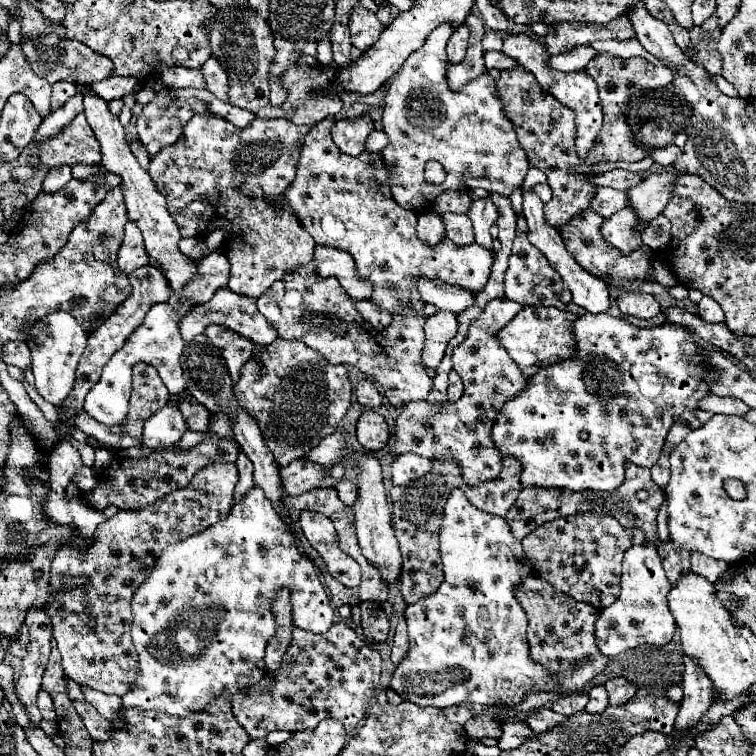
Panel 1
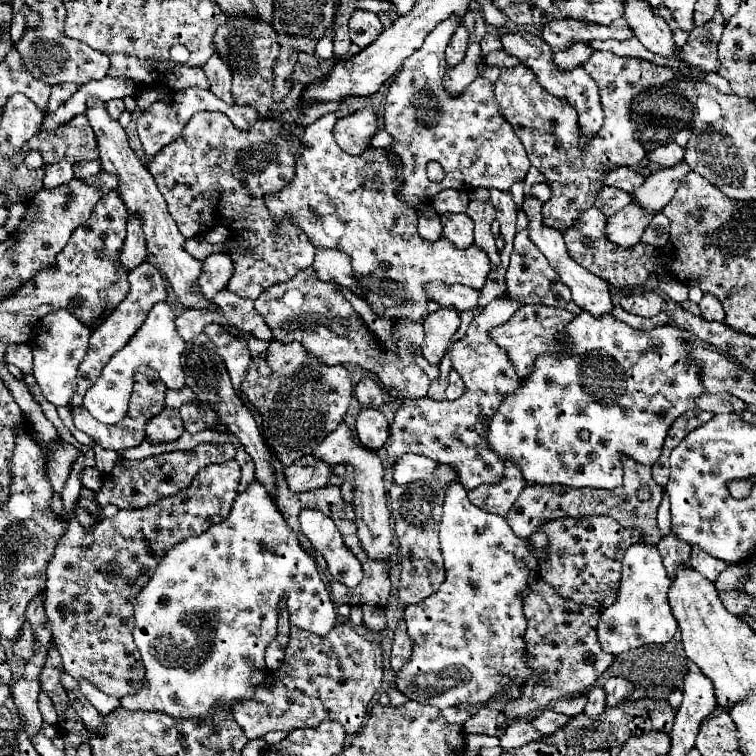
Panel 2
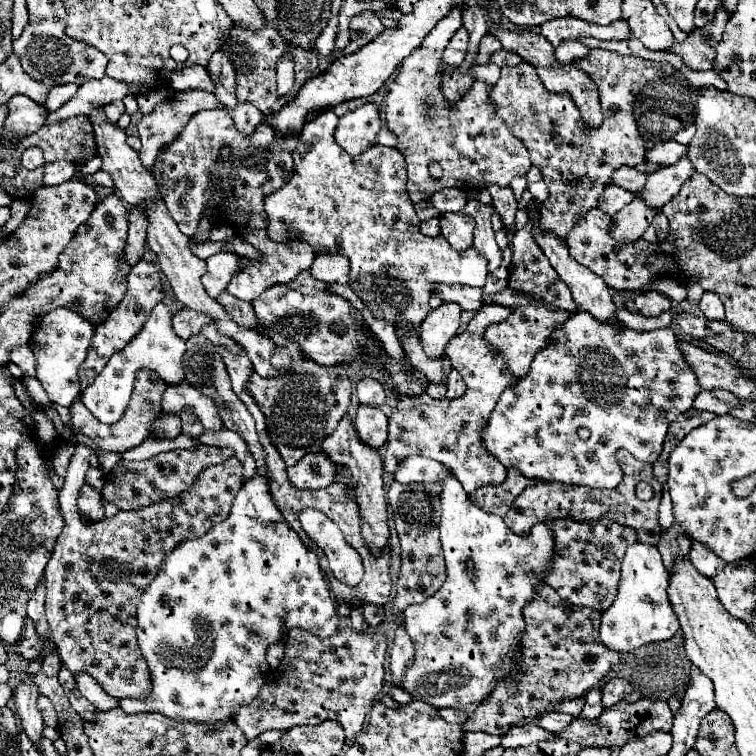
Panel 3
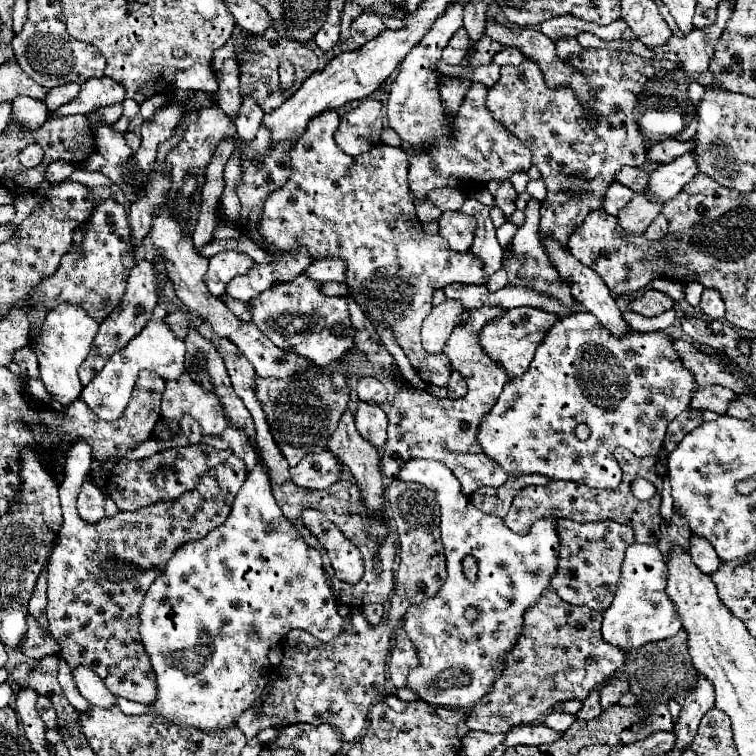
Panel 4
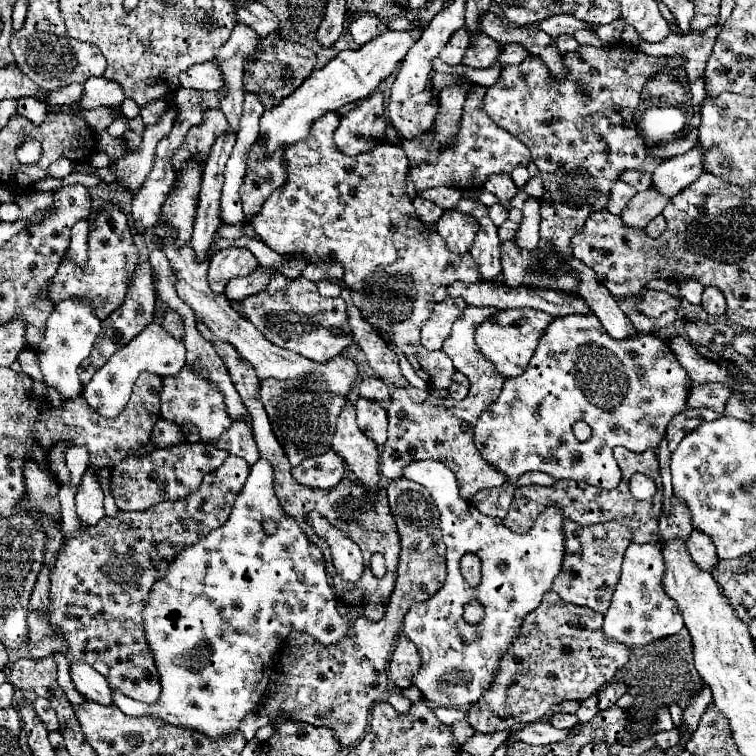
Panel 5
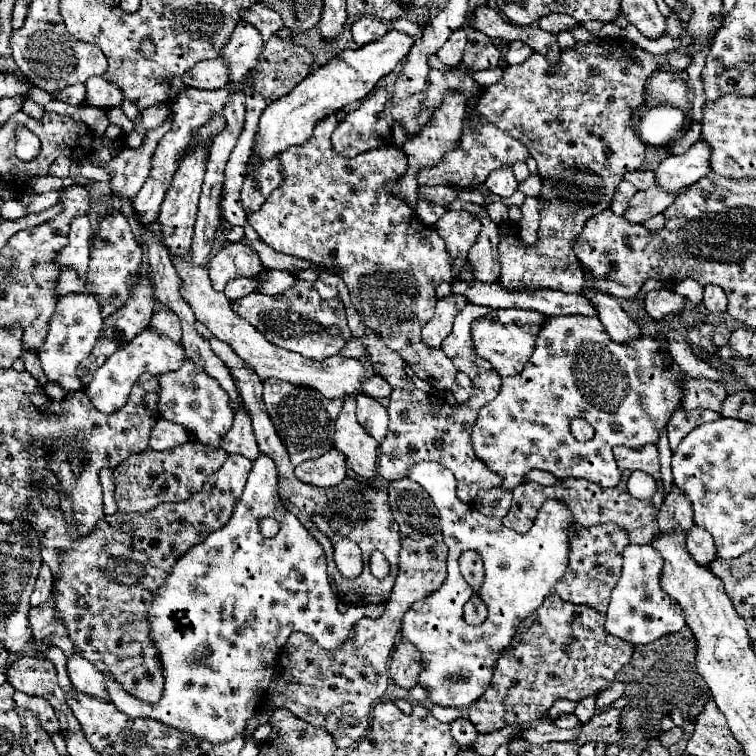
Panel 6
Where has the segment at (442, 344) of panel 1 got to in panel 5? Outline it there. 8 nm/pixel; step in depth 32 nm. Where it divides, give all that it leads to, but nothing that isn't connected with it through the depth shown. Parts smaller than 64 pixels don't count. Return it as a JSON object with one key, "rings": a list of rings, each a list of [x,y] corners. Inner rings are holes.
{"rings":[[[448,298],[444,302],[438,302],[430,320],[422,326],[422,344],[428,346],[428,350],[440,350],[442,342],[450,336],[454,320],[464,308],[466,302],[462,298]]]}

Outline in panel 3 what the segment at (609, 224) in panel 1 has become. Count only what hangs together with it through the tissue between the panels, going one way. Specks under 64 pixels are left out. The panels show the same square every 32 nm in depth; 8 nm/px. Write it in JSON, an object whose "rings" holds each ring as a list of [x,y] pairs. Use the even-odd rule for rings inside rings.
{"rings":[[[636,196],[614,216],[614,228],[612,228],[614,238],[618,238],[620,242],[640,238],[658,212],[660,212],[658,208],[648,206],[640,196]]]}

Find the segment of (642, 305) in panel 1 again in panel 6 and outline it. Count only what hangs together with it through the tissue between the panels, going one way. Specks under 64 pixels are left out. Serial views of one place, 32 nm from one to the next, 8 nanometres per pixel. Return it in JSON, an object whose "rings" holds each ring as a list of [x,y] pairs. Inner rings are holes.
{"rings":[[[660,288],[660,290],[652,290],[646,294],[646,304],[644,310],[654,318],[654,320],[662,320],[668,314],[678,314],[684,308],[686,298],[670,288]]]}

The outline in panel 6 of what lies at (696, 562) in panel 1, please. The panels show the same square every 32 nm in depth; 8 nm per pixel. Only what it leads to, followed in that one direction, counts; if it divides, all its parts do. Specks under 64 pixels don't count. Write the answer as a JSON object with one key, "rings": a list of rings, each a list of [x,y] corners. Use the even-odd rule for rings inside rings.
{"rings":[[[692,524],[692,528],[686,534],[686,546],[690,550],[690,554],[694,554],[696,562],[702,562],[704,566],[708,566],[714,556],[716,556],[716,548],[714,548],[714,540],[710,536],[710,532],[706,532],[706,528]]]}

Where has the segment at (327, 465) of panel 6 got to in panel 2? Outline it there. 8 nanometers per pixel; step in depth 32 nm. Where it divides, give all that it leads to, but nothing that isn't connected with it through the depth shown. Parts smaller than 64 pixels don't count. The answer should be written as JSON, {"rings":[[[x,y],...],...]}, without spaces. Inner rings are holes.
{"rings":[[[312,454],[306,458],[300,458],[294,462],[294,466],[286,468],[286,480],[290,490],[294,492],[306,492],[306,490],[316,490],[324,488],[328,480],[332,478],[332,466]]]}

